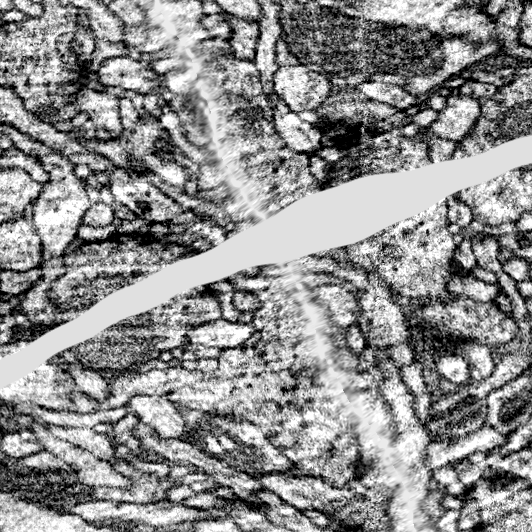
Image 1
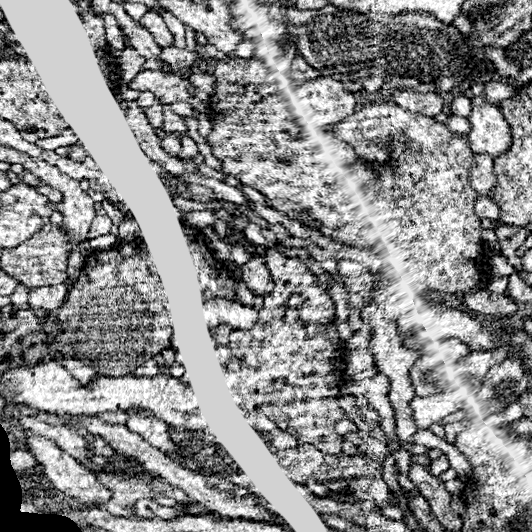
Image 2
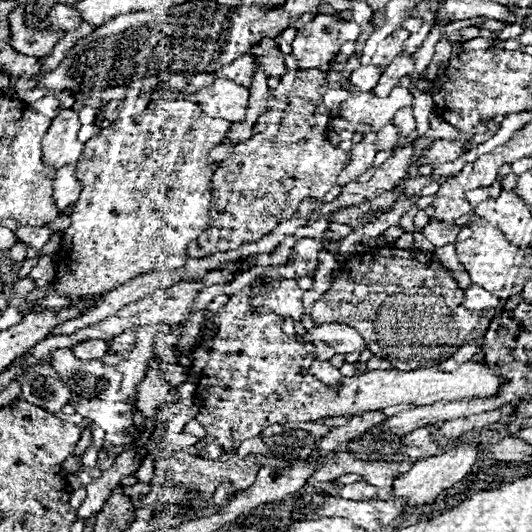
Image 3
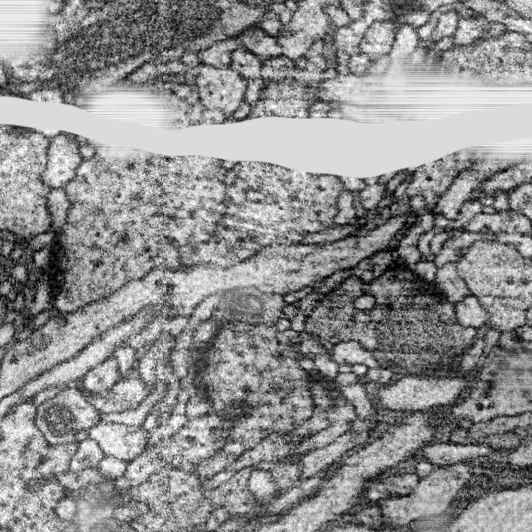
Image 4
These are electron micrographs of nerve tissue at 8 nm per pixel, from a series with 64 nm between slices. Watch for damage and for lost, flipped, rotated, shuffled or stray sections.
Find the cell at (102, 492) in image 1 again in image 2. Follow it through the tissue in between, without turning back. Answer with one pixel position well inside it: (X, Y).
(124, 491)

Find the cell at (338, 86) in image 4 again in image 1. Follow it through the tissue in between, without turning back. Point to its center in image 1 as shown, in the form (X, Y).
(127, 73)

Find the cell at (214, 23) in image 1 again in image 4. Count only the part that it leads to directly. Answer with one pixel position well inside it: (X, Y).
(271, 24)

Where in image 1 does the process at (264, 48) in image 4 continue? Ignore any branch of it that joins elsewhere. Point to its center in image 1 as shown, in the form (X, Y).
(244, 34)

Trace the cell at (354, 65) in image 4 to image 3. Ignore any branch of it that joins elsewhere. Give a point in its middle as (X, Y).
(364, 78)

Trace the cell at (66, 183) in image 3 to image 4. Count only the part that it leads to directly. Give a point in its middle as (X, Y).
(59, 203)

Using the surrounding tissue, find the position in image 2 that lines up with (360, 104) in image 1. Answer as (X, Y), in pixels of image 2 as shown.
(386, 114)

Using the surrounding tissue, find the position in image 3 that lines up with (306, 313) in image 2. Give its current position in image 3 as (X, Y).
(235, 329)

